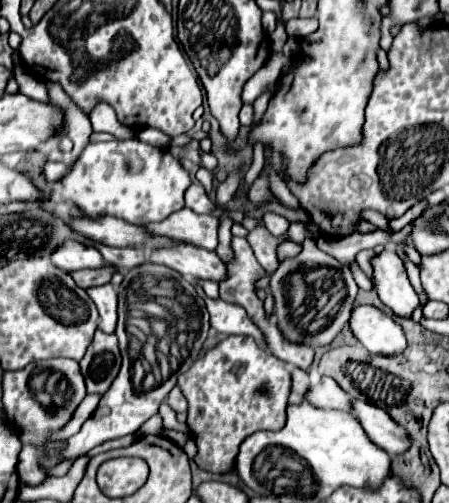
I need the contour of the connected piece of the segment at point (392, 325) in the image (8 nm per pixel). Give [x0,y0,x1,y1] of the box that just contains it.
[349,306,407,356]

